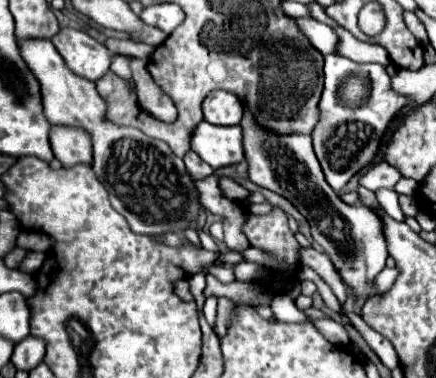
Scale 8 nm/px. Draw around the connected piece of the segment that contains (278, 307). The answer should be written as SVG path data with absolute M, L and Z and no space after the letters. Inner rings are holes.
M276 294L272 300L272 312L280 322L302 322L306 316L296 308L294 300L288 294Z

